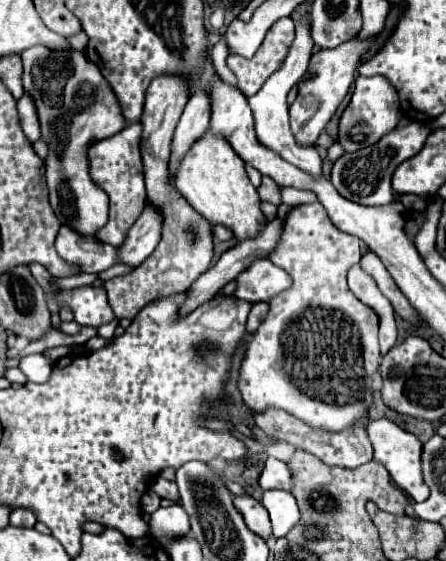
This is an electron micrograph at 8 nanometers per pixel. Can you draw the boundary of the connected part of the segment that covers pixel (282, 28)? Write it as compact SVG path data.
M280 18L268 32L258 48L258 52L248 60L240 58L238 54L228 54L226 66L234 72L238 80L238 90L250 98L260 90L260 86L266 82L266 78L280 68L288 46L294 38L294 22L292 18Z

